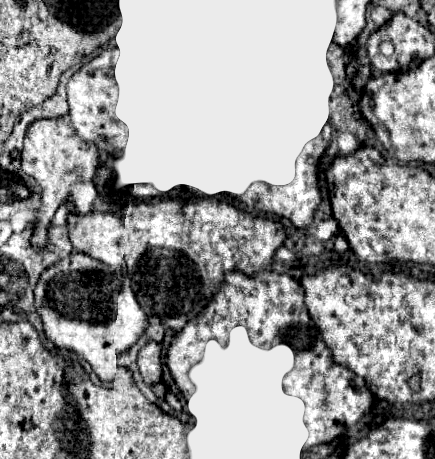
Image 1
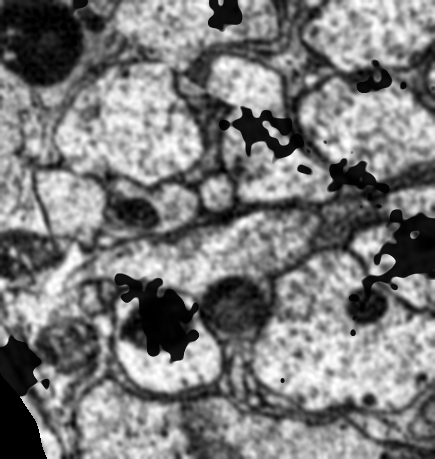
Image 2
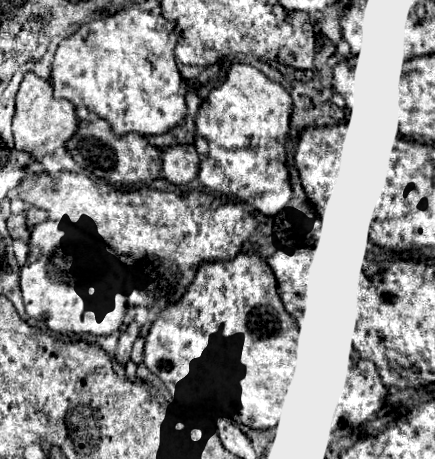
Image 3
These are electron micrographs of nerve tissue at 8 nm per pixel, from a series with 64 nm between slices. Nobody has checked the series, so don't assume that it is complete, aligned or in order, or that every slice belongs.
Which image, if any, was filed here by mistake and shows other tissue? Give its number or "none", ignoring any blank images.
none

